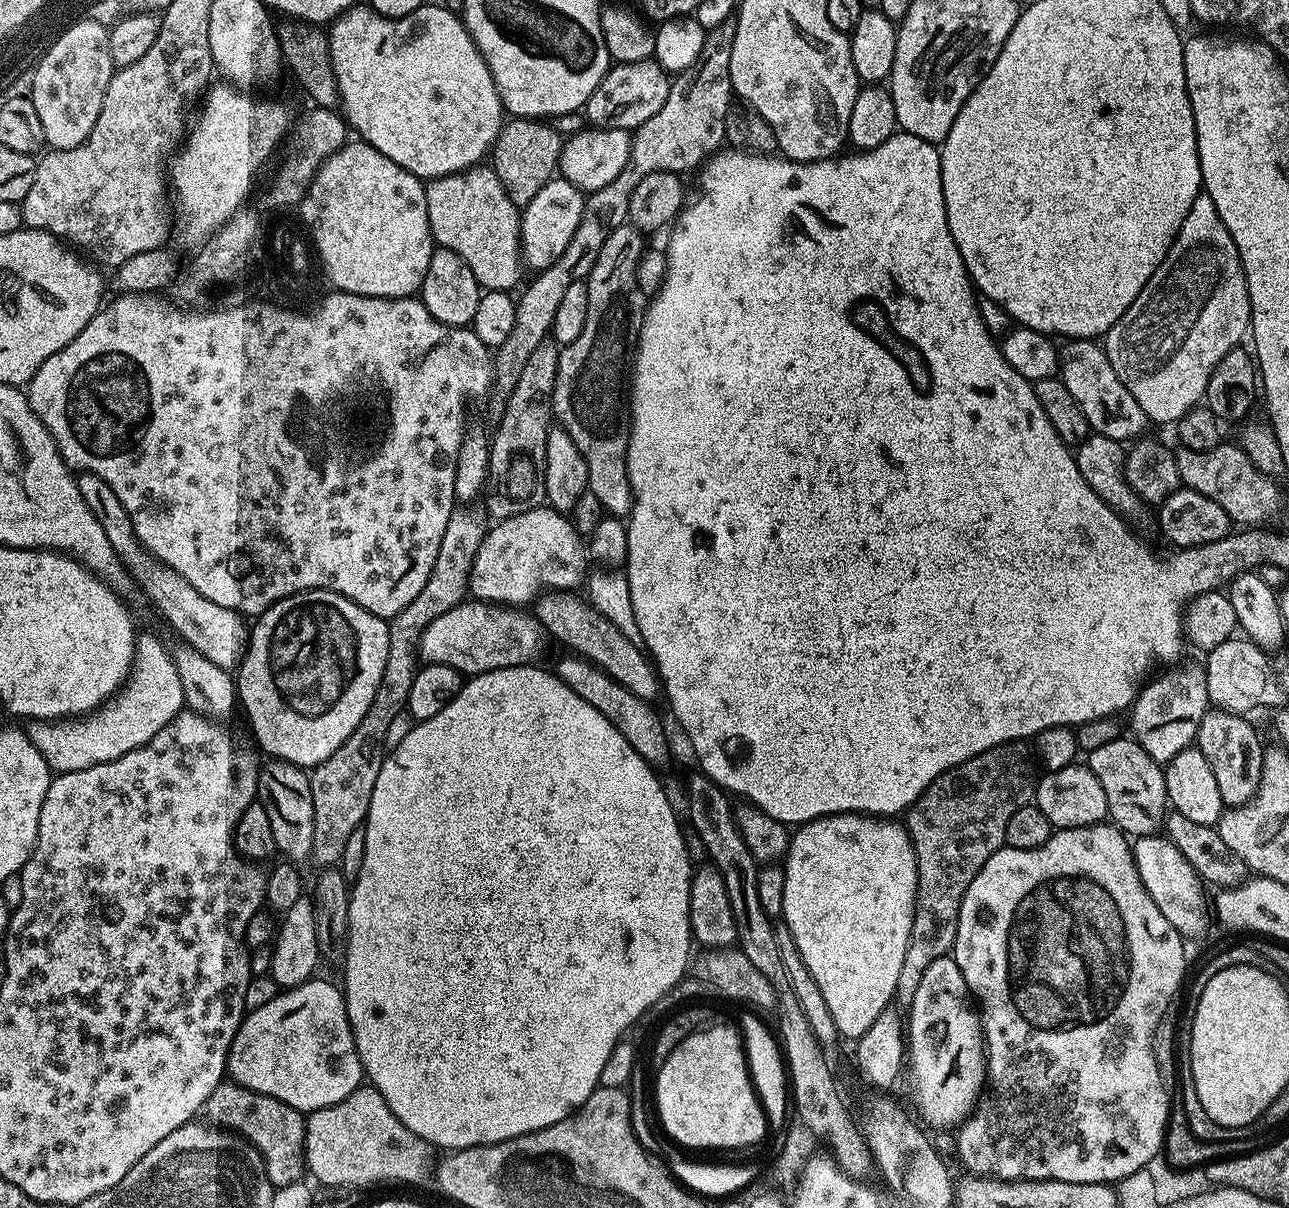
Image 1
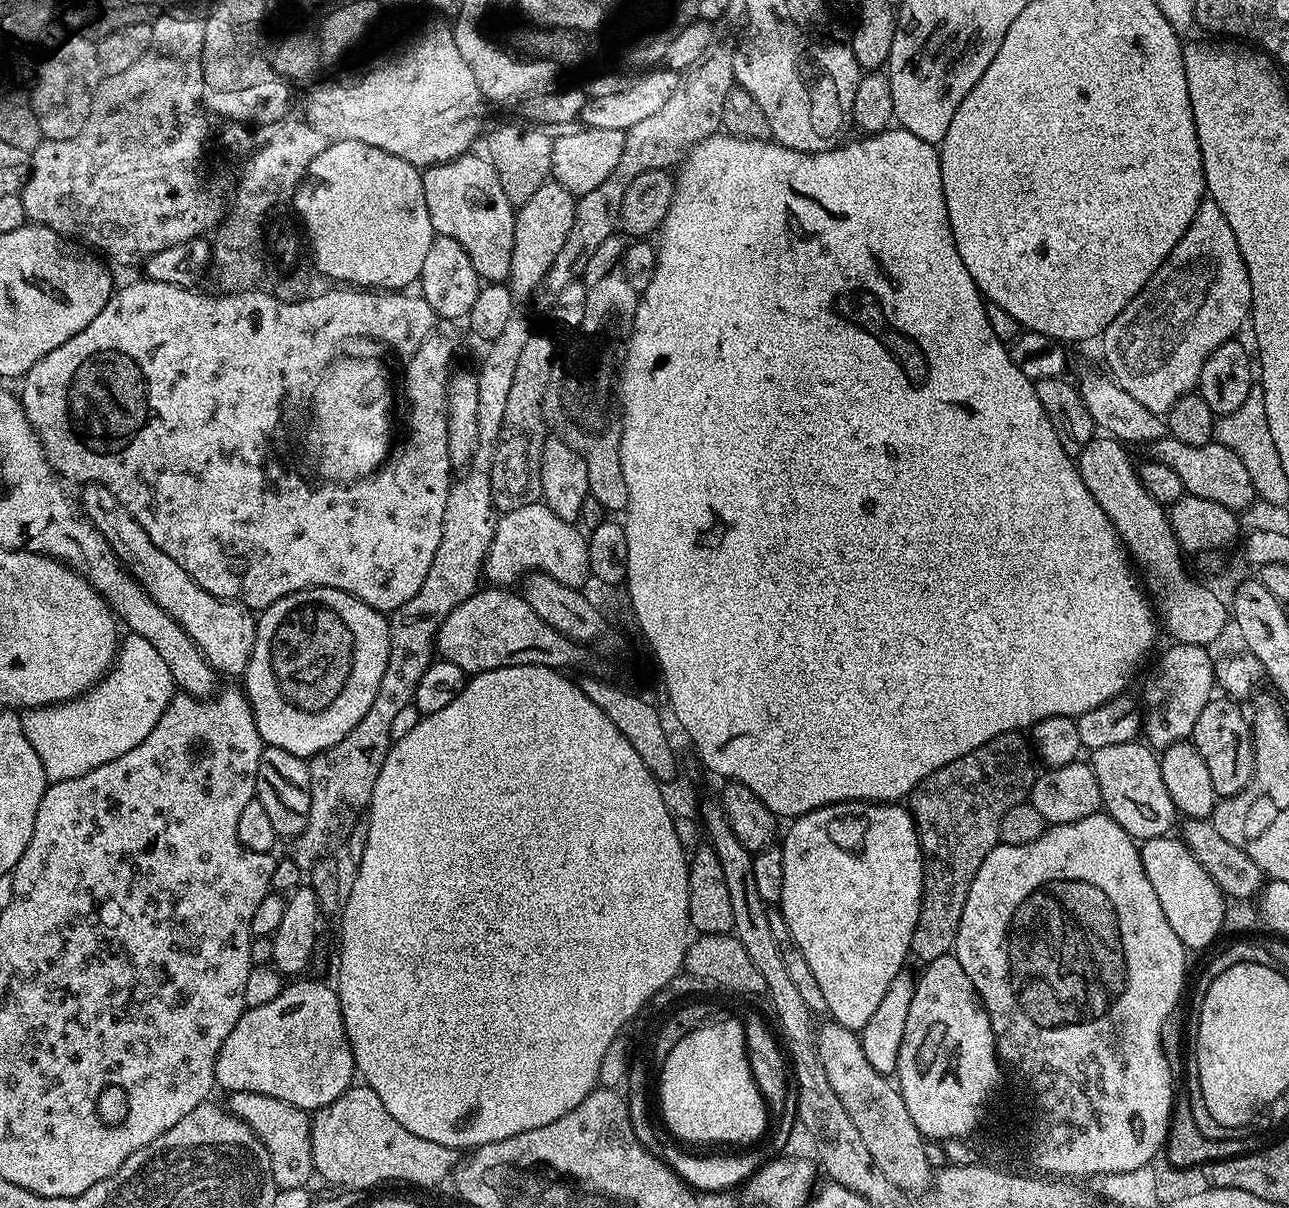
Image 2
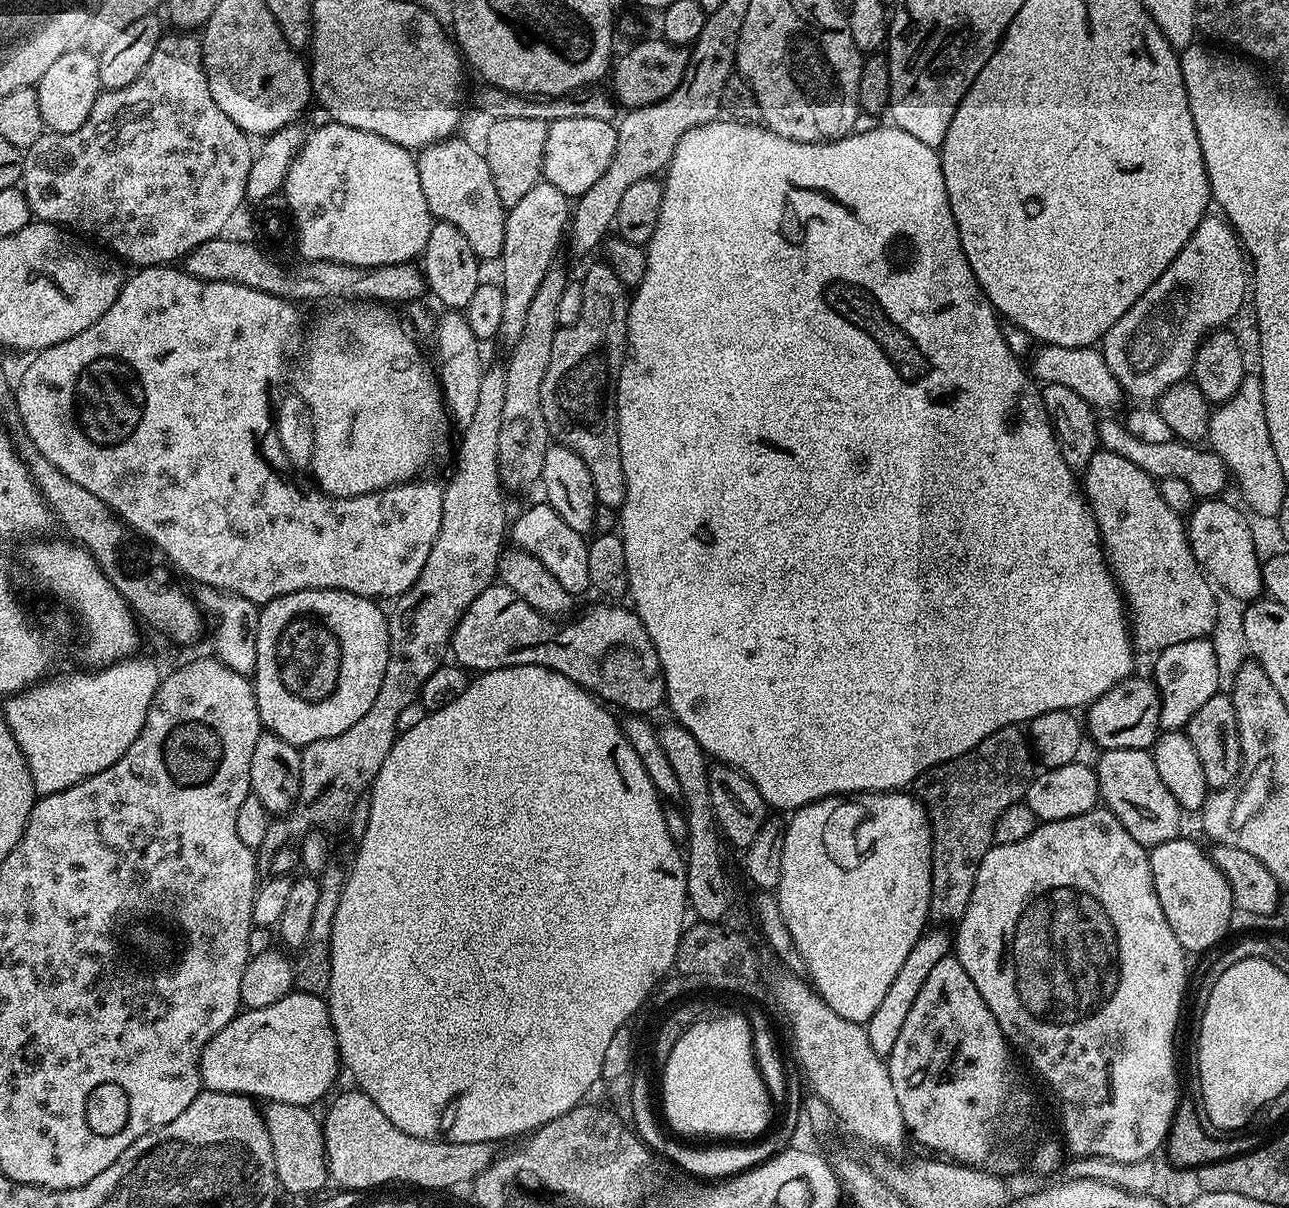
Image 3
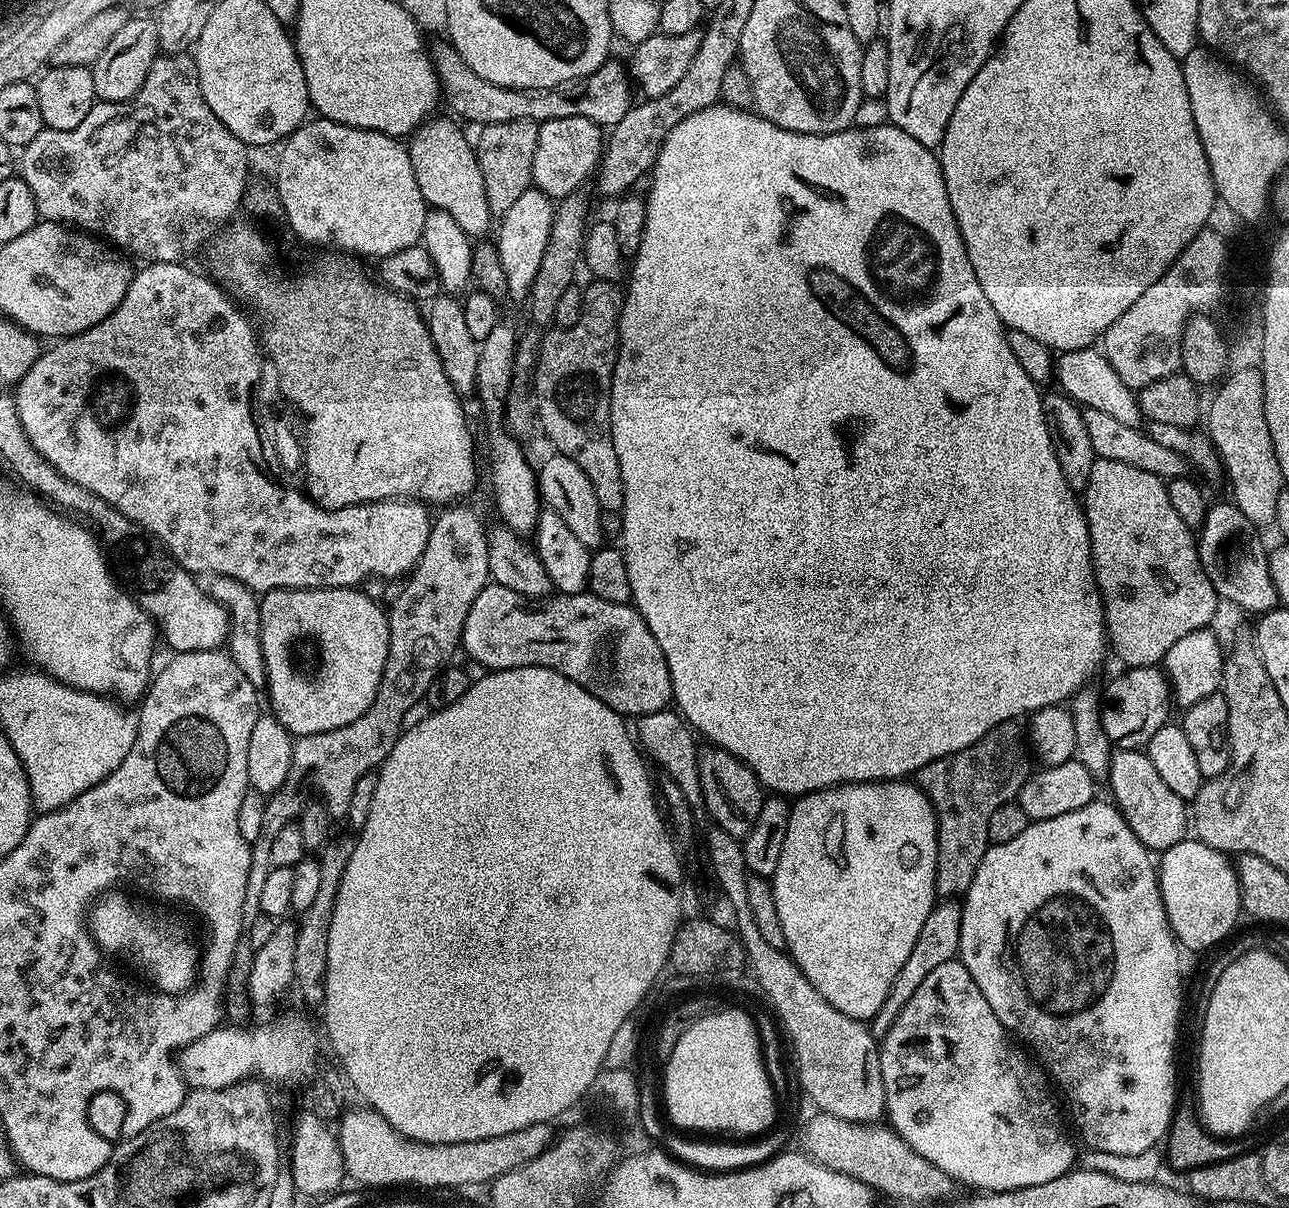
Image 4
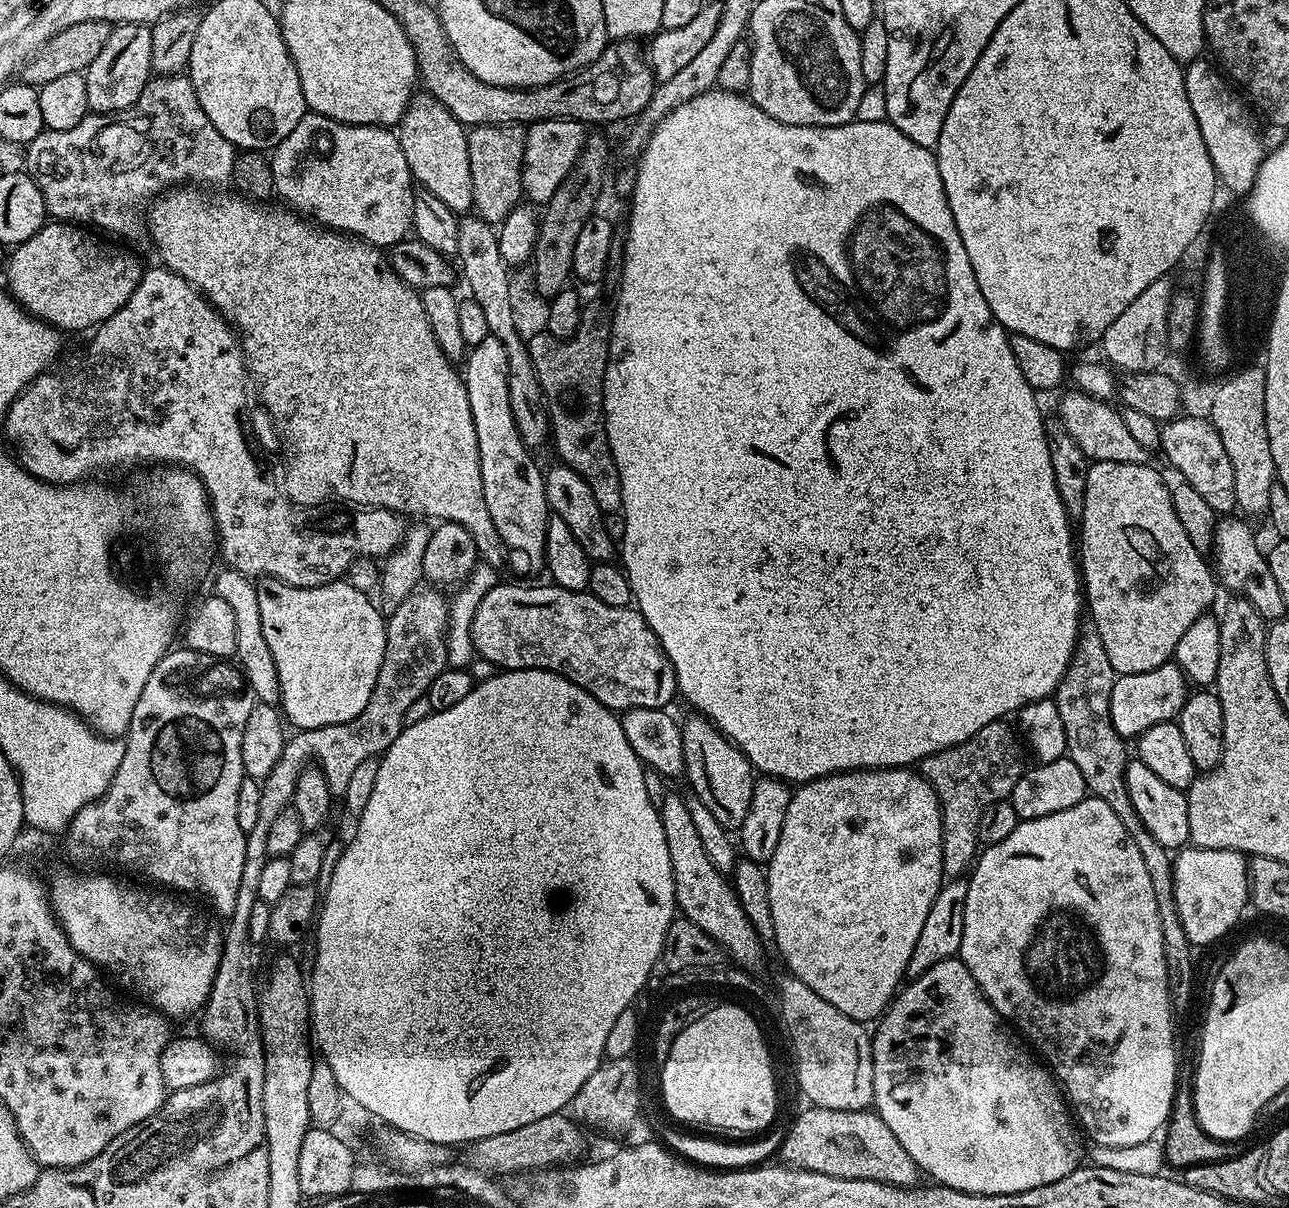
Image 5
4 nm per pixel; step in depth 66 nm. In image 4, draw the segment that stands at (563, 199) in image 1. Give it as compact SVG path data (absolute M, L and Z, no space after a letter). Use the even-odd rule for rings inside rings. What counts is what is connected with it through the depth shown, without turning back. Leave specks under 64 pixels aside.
M533 186L514 201L510 210L506 210L504 215L499 217L500 233L494 238L494 245L501 260L509 297L527 297L529 290L534 286L534 277L538 274L542 253L546 250L546 242L550 238L550 226L555 213L552 199ZM501 322L490 330L486 339L479 341L478 374L476 392L480 404L488 408L488 468L492 471L492 496L496 499L496 512L500 515L499 523L517 533L528 534L535 529L536 520L542 511L542 497L538 487L538 472L528 461L528 456L519 448L517 441L504 425L504 409L508 391L514 383L512 359L516 353L518 331L512 324Z

